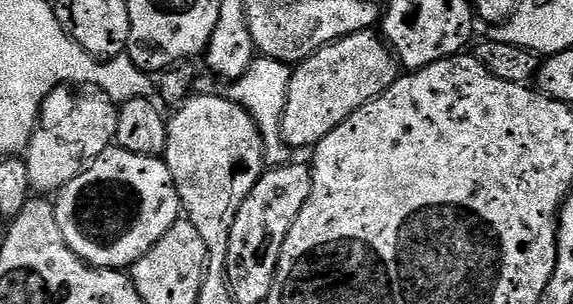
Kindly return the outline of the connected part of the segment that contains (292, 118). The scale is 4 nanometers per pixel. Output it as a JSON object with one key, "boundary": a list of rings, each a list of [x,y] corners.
{"boundary":[[[377,31],[348,34],[301,61],[290,73],[282,130],[289,147],[313,149],[360,106],[384,94],[400,75],[400,65],[389,44]]]}

